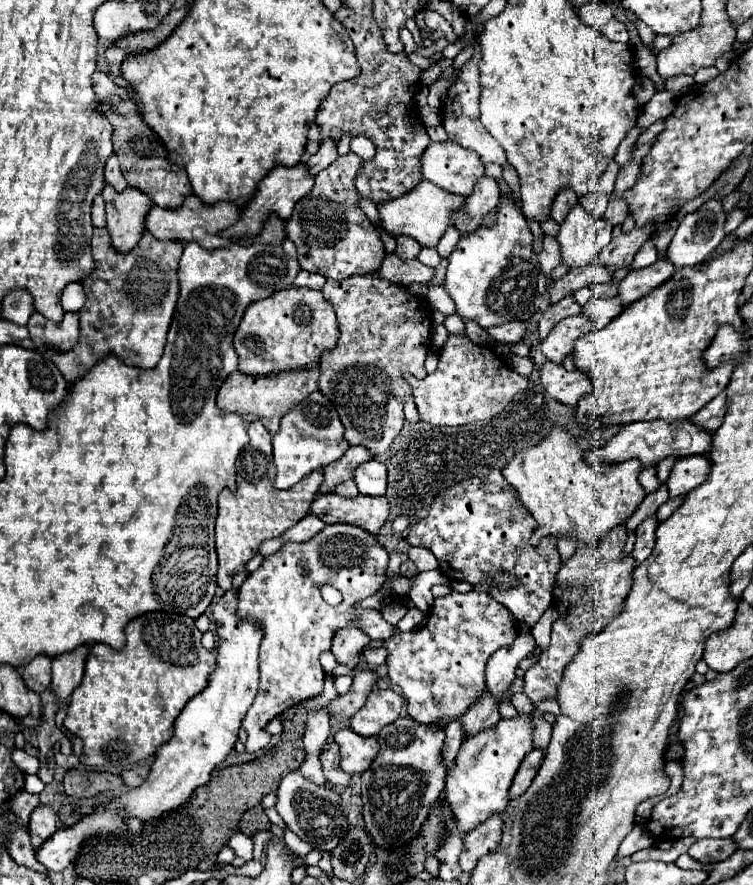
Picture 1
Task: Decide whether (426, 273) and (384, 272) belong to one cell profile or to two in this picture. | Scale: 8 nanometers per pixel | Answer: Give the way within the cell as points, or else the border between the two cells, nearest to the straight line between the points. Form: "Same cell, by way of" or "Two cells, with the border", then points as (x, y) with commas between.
Same cell, by way of (405, 269)

